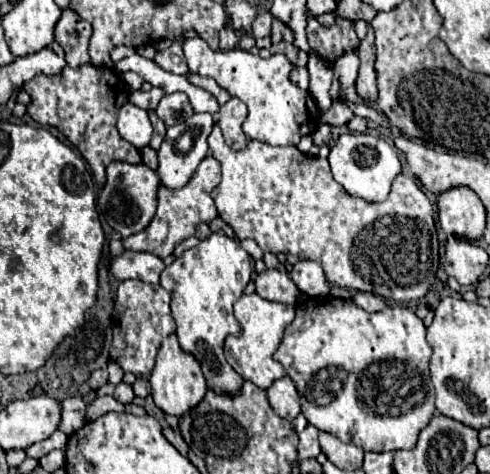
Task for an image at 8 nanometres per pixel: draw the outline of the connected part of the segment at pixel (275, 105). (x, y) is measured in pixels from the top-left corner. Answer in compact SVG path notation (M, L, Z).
M200 37L184 39L182 49L192 73L208 75L216 79L216 83L228 89L232 95L242 99L248 105L248 117L244 121L244 133L250 139L264 141L268 145L298 145L300 137L310 135L316 127L316 101L310 93L298 89L290 79L292 63L284 55L272 55L270 59L262 59L260 55L252 55L244 49L232 51L212 51L208 43Z

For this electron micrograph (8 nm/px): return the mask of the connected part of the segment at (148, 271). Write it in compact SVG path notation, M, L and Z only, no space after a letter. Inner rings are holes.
M124 251L120 257L116 257L110 265L110 271L116 279L140 279L146 283L158 283L160 273L166 265L160 257L154 253L136 253L136 251Z

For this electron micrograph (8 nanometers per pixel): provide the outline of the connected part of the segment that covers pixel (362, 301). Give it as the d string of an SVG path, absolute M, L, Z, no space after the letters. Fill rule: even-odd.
M354 293L352 295L352 303L356 303L358 307L362 307L368 313L374 311L382 311L386 307L386 301L374 293Z

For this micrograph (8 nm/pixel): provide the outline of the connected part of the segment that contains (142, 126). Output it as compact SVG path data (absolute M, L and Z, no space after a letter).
M130 101L124 103L118 115L118 133L136 149L146 147L152 137L152 125L146 109L140 109Z

